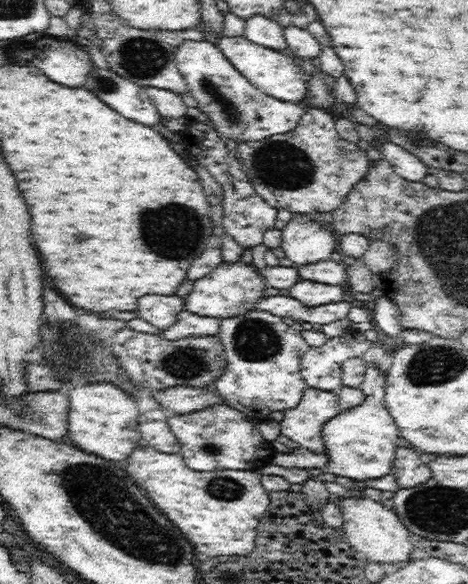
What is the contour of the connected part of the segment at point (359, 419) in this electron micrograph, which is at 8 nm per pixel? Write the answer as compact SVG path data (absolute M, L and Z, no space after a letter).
M367 367L359 388L364 392L365 400L346 413L335 415L322 426L321 436L329 456L319 473L334 473L356 481L368 481L392 472L400 430L384 406L385 373L377 367Z

